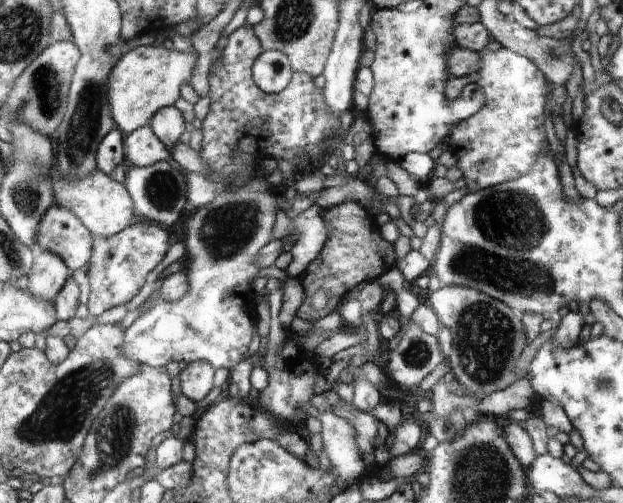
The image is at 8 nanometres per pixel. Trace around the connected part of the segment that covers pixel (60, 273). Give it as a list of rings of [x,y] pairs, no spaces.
[[[37,252],[35,264],[30,269],[26,285],[30,294],[54,304],[66,282],[72,277],[66,263],[52,252]]]

